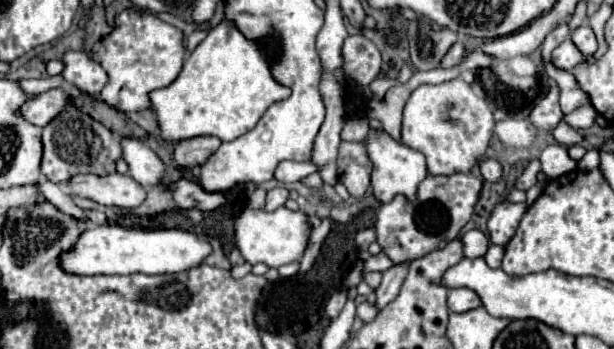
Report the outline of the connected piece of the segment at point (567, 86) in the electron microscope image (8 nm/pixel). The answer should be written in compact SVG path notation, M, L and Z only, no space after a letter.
M542 60L542 64L544 64L546 74L548 74L550 78L554 78L554 80L558 82L558 86L560 86L560 106L562 106L562 112L564 112L564 114L572 112L572 110L578 108L578 106L590 106L588 96L576 86L576 80L574 80L574 76L572 76L570 72L556 70L556 68L554 68L550 62L546 62L546 60Z

